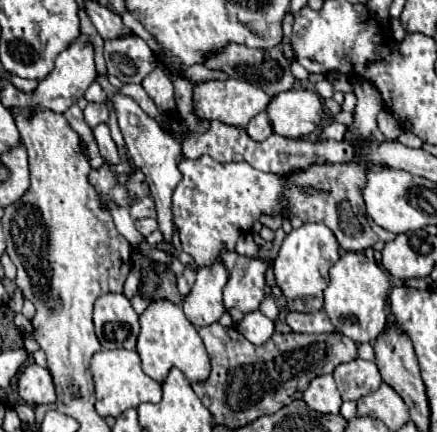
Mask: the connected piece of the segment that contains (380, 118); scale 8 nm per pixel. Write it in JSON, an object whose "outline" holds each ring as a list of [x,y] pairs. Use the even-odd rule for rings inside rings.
{"outline":[[[381,111],[381,113],[377,115],[377,125],[379,125],[379,131],[381,131],[387,139],[397,139],[399,133],[401,133],[401,127],[399,127],[399,123],[395,121],[395,117],[393,117],[391,113]]]}

